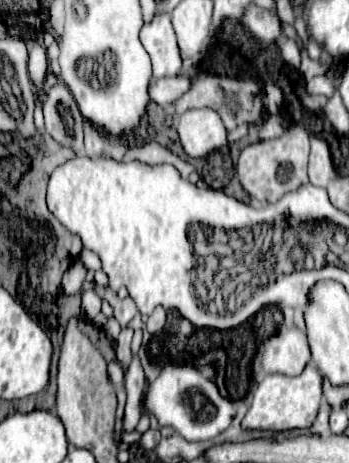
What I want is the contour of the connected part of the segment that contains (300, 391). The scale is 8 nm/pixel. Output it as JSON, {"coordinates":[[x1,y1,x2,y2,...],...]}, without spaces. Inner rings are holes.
{"coordinates":[[309,364,303,374,289,378,283,374,271,374,267,376,255,390,253,404,247,410,241,428,245,430,271,430,271,432,283,432,283,430,295,430,295,428,309,428,319,410,321,400,321,376,317,370]]}

